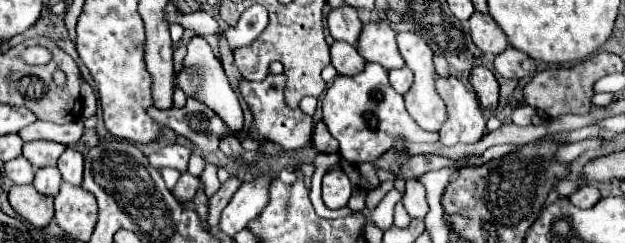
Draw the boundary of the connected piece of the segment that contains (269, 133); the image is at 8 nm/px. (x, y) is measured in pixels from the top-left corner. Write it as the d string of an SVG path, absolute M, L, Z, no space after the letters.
M269 75L265 77L263 81L241 81L239 89L249 105L249 109L253 111L253 119L255 119L255 125L253 125L253 131L251 131L251 137L255 141L263 141L263 139L269 139L277 145L281 145L285 151L295 151L295 149L301 149L305 147L309 141L311 141L311 131L313 131L313 117L303 113L299 107L297 109L291 109L287 103L285 103L285 83L287 83L287 77L285 75Z

